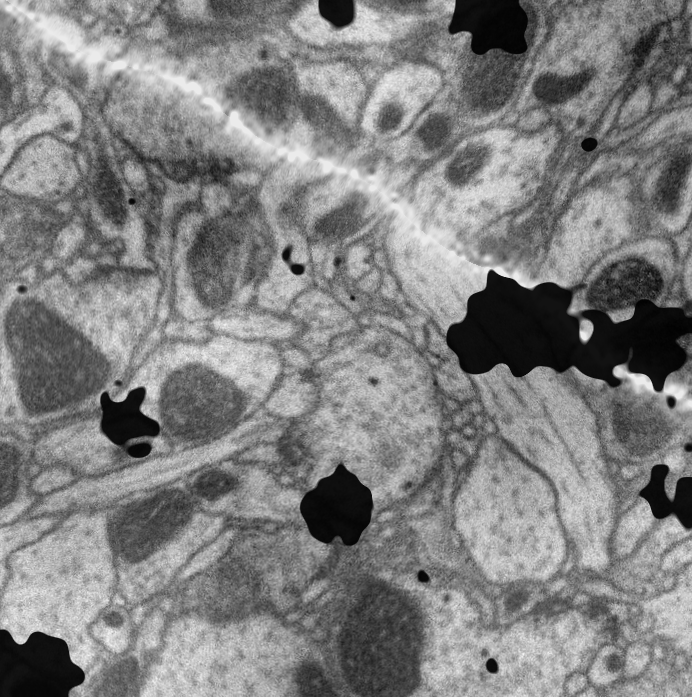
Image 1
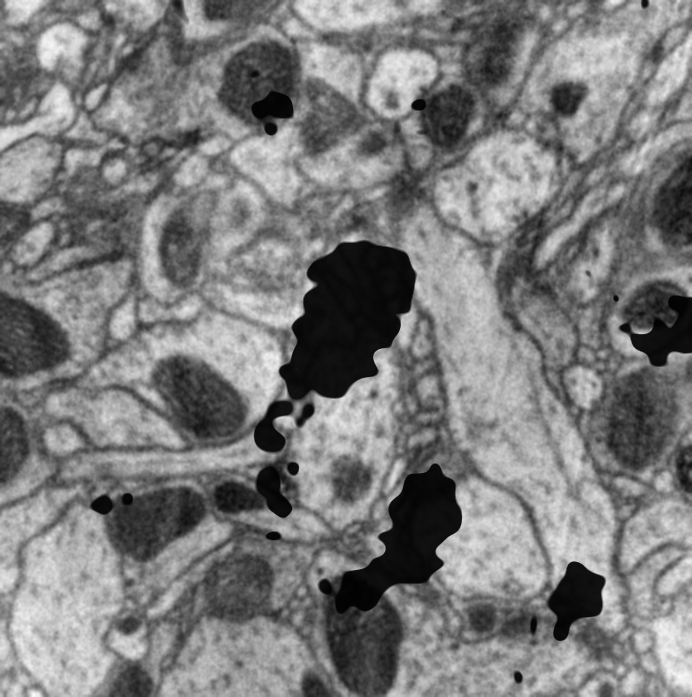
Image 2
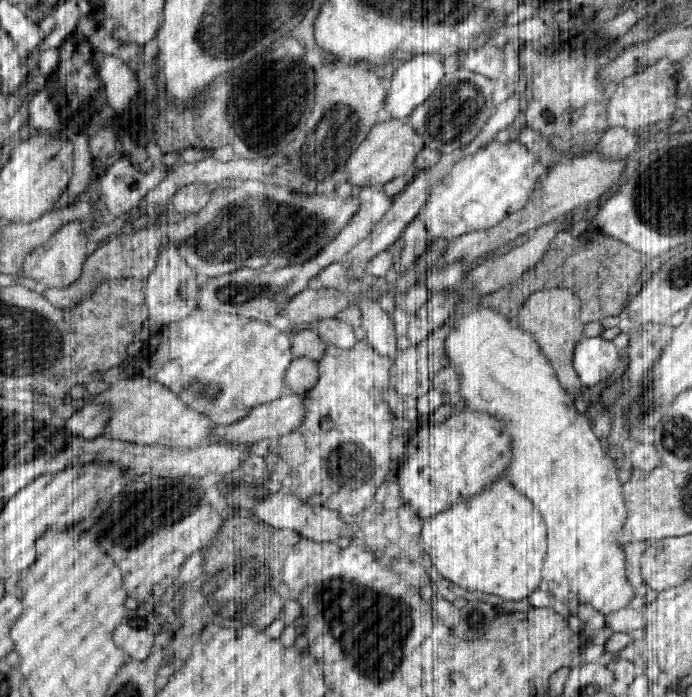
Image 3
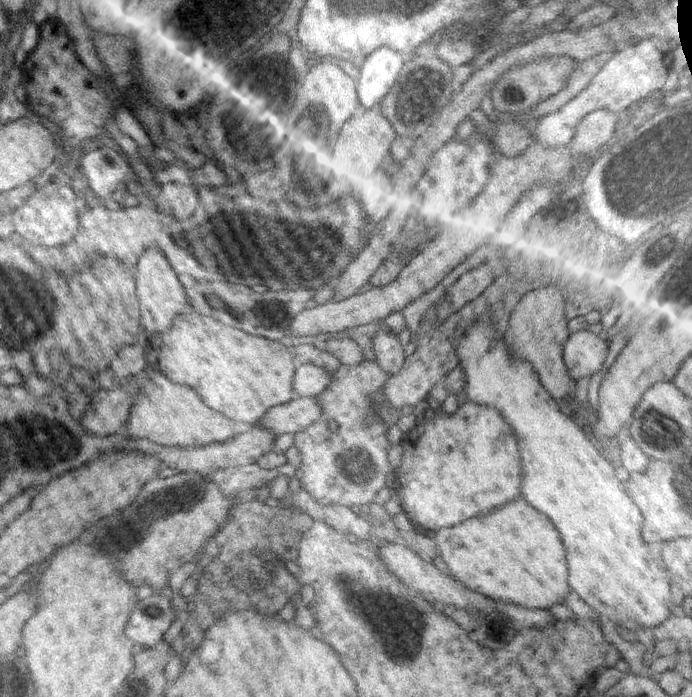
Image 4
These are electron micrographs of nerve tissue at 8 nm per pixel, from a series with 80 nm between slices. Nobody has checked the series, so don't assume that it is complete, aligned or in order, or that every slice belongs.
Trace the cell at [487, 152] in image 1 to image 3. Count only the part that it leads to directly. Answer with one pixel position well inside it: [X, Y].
[496, 182]

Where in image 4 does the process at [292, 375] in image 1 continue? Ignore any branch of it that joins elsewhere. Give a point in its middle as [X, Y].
[311, 379]

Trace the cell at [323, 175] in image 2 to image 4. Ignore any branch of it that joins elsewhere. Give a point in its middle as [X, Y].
[364, 145]

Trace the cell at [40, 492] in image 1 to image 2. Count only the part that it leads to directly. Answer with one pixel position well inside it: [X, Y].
[60, 441]

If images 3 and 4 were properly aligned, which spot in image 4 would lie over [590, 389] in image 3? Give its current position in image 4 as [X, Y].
[574, 387]

